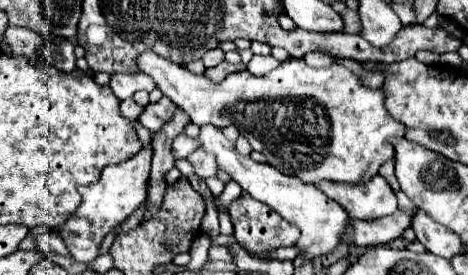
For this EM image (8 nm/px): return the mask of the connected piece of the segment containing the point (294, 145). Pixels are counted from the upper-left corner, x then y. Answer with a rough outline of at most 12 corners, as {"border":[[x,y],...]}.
{"border":[[290,59],[220,83],[138,67],[192,123],[306,183],[370,181],[404,137],[384,91]]}

